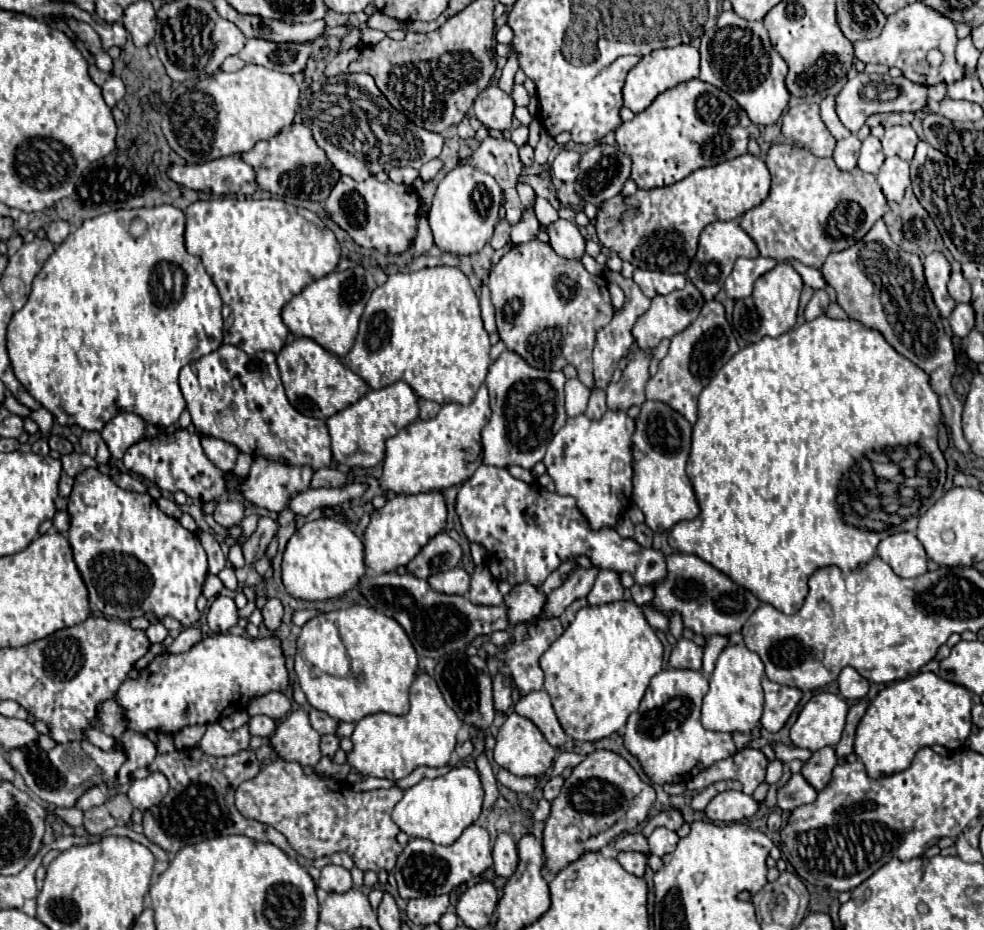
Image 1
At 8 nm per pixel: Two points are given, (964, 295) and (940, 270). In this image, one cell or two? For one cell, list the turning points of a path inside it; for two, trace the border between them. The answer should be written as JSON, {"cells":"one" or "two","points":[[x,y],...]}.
{"cells":"two","points":[[951,271],[951,278],[949,279],[947,289],[950,293],[950,296],[953,298],[953,301],[956,301],[957,303]]}

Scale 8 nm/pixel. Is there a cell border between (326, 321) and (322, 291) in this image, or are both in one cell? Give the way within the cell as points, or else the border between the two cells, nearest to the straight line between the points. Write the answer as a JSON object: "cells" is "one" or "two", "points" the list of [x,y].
{"cells":"one","points":[[312,303]]}

